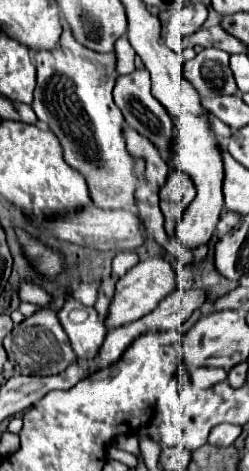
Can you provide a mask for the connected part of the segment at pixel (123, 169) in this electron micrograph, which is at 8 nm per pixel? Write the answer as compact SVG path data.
M64 23L60 35L60 49L56 51L36 51L34 53L38 77L34 89L32 109L40 121L44 121L50 131L58 137L64 161L84 175L92 203L100 209L126 209L134 205L134 191L140 185L140 179L134 173L134 159L124 143L124 117L116 103L112 101L112 89L116 85L116 53L96 53L76 43L70 27Z

